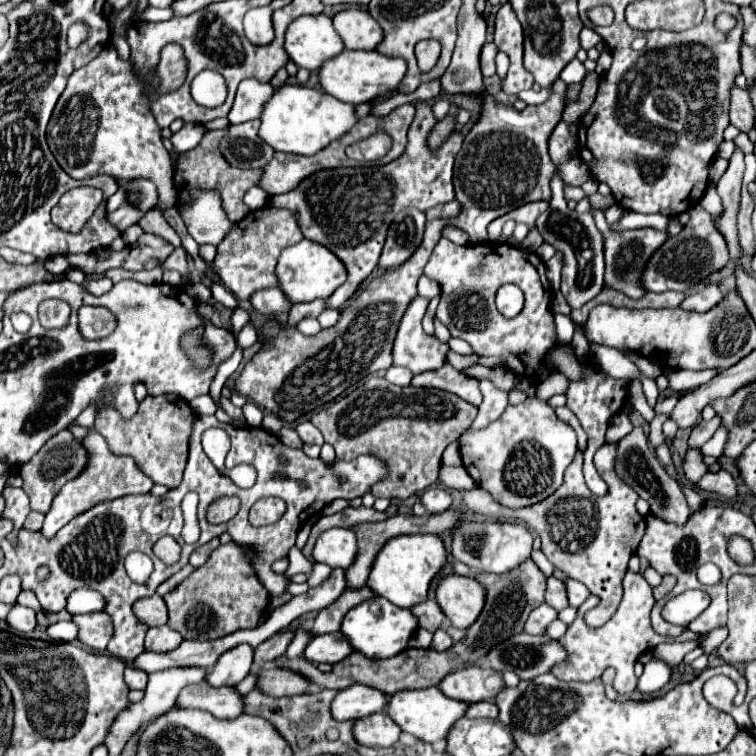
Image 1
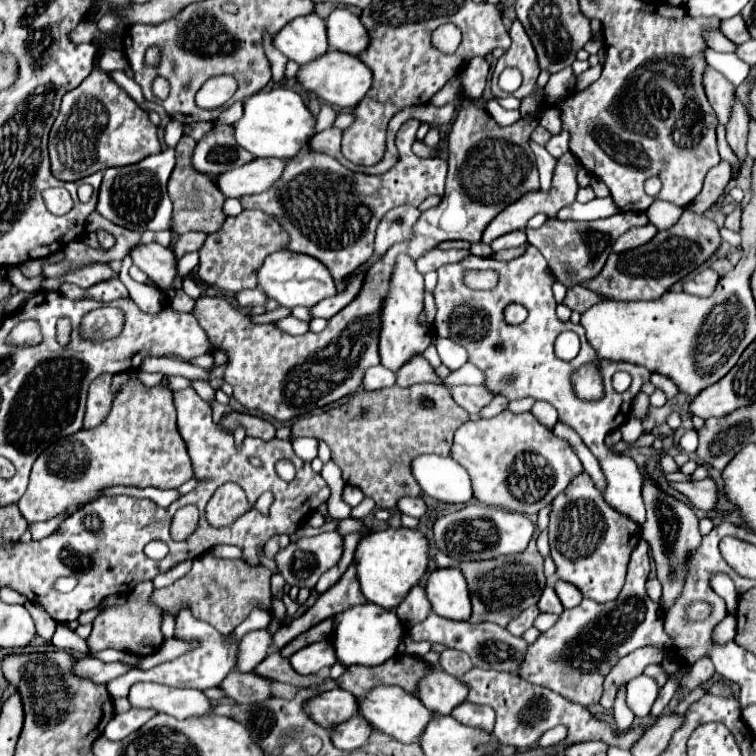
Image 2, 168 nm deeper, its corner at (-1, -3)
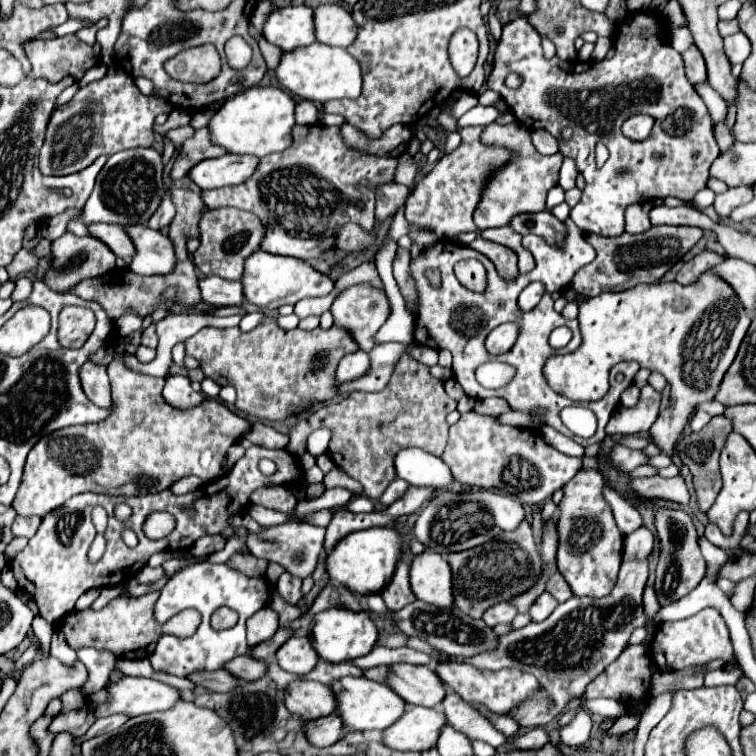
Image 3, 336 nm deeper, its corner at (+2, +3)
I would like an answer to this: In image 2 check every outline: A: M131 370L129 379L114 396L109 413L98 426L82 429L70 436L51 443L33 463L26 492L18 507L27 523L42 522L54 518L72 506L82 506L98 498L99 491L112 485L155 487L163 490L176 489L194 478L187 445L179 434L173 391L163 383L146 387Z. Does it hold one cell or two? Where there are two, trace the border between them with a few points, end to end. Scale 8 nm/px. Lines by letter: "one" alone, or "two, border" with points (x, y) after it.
A: one

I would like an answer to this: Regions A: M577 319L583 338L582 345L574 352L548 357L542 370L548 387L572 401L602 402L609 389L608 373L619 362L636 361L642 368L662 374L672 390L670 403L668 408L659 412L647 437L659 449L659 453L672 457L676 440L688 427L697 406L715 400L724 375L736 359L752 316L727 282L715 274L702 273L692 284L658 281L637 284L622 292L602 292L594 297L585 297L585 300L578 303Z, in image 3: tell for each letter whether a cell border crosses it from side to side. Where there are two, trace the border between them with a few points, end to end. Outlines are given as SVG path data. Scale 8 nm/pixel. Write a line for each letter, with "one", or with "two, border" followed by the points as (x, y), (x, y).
A: one

